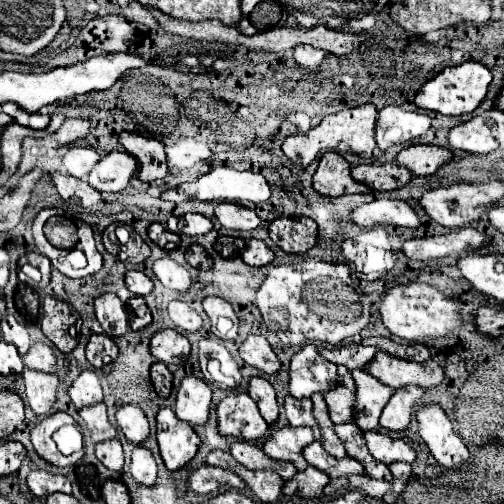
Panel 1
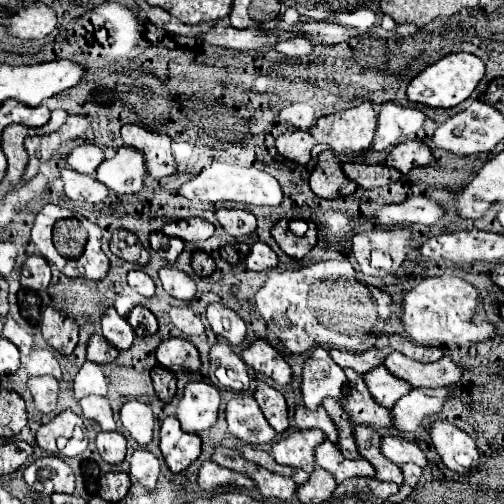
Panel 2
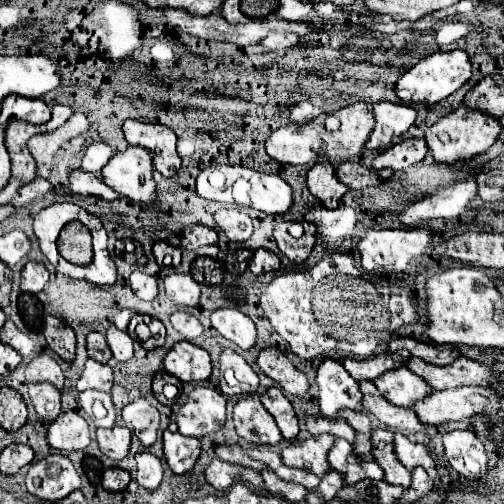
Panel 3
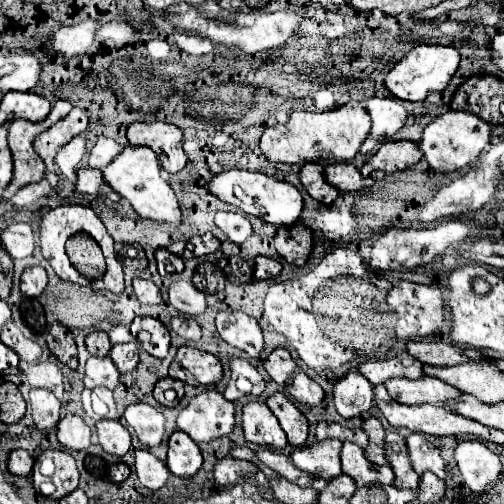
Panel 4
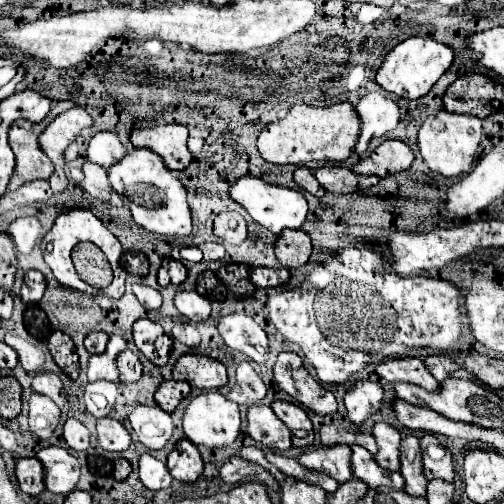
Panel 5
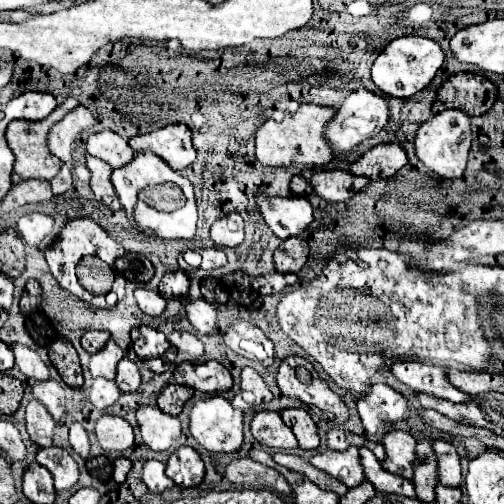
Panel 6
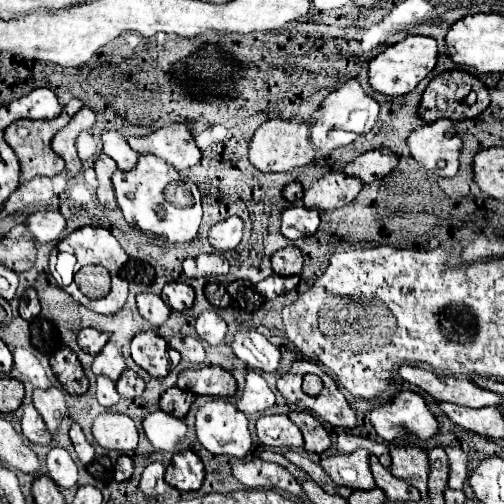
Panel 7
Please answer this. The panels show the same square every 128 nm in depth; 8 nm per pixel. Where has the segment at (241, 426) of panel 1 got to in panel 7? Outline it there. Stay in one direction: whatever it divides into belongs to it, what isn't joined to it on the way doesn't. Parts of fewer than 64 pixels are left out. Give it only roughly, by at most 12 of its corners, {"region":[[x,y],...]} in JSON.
{"region":[[286,414],[260,416],[258,440],[270,448],[300,448],[302,432]]}

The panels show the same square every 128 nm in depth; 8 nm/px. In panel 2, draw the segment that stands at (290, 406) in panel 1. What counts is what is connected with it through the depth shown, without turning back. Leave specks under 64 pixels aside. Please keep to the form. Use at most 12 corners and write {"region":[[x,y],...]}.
{"region":[[322,406],[308,410],[294,408],[298,428],[318,428],[330,442],[336,442],[336,426]]}

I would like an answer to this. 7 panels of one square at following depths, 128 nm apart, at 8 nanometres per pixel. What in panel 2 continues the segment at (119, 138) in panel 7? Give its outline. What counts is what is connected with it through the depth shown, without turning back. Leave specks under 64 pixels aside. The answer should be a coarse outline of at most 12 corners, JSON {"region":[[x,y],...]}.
{"region":[[82,144],[68,154],[68,168],[94,176],[104,152]]}

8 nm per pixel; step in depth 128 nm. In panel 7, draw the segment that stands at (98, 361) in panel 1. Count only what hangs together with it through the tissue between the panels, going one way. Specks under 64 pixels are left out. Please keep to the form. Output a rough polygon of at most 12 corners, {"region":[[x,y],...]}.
{"region":[[92,328],[78,334],[84,352],[96,356],[110,336]]}

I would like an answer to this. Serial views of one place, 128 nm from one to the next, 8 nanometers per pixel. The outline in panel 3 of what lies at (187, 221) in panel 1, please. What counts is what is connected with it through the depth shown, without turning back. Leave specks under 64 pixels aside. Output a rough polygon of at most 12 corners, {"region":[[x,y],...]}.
{"region":[[201,224],[188,226],[181,247],[216,244],[217,232]]}

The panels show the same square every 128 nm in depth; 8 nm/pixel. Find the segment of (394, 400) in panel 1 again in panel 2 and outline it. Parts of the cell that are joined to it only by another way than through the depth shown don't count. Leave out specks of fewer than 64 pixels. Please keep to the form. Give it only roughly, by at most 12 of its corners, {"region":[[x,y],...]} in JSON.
{"region":[[412,388],[392,406],[392,426],[418,430],[446,388]]}

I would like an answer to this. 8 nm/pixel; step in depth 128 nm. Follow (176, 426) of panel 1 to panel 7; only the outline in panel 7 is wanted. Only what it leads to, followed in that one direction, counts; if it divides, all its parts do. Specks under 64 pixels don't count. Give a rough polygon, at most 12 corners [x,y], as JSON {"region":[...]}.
{"region":[[174,454],[166,480],[178,490],[198,490],[204,480],[200,456]]}

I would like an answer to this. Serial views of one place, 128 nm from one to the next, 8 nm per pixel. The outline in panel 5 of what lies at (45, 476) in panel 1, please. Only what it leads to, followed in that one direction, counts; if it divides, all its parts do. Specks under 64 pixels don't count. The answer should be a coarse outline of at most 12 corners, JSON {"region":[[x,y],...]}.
{"region":[[58,446],[42,448],[44,486],[70,494],[80,476],[78,460]]}

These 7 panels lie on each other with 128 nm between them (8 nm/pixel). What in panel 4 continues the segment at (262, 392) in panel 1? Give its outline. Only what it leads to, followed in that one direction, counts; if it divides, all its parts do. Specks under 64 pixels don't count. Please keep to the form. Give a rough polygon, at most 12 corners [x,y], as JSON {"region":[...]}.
{"region":[[282,392],[266,406],[278,418],[290,446],[304,446],[308,422]]}

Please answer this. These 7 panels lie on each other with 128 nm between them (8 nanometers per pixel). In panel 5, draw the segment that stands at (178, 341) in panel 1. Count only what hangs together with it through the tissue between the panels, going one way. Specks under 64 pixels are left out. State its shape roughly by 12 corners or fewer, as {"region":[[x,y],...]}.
{"region":[[200,354],[180,356],[172,374],[200,390],[222,388],[226,368]]}

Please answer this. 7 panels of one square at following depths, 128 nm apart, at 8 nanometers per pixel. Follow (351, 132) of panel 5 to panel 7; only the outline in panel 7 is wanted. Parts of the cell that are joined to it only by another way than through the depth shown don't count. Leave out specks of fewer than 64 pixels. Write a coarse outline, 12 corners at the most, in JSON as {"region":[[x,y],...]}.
{"region":[[272,118],[250,142],[262,172],[316,160],[310,122]]}

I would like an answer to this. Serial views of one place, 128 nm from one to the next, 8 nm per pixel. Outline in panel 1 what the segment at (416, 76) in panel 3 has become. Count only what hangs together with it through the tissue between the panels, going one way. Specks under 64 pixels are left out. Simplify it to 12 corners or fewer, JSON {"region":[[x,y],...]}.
{"region":[[480,62],[442,70],[416,106],[444,116],[474,112],[492,74]]}

